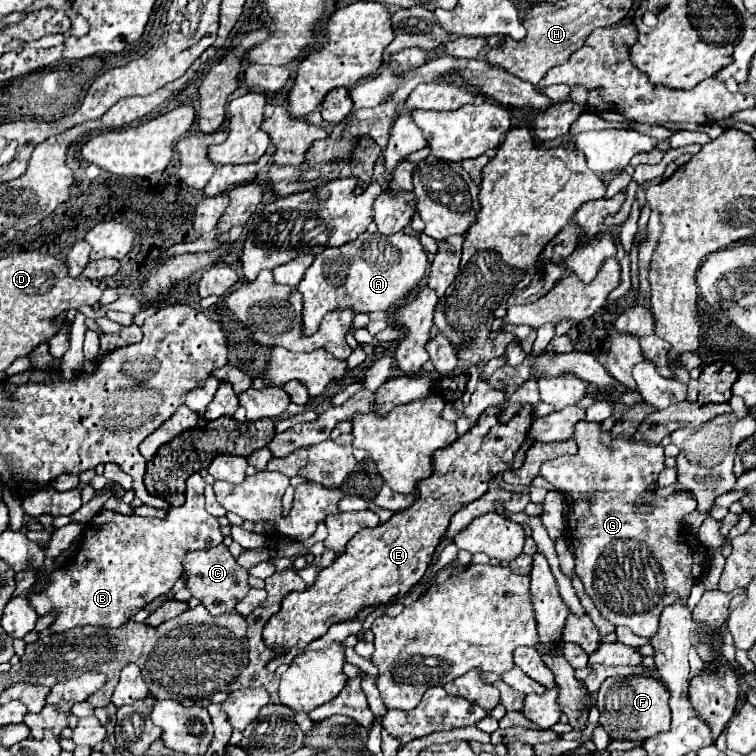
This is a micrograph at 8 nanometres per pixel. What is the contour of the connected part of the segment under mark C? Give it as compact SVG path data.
M223 543L217 547L185 553L183 575L185 575L185 589L189 589L191 595L197 597L211 615L221 615L221 613L233 611L235 605L251 589L247 583L249 573L235 561L235 557L229 553L227 545L223 545Z

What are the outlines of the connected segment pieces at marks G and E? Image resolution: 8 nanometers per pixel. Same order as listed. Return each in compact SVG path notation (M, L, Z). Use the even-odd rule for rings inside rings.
M579 421L575 425L573 439L579 445L575 455L557 457L553 461L545 461L541 465L541 475L555 485L555 489L565 493L569 505L567 525L570 518L581 517L579 533L575 525L573 537L573 551L575 551L575 573L585 585L585 593L593 599L595 607L601 615L613 625L625 625L635 635L653 637L657 631L661 611L675 603L677 599L687 601L693 583L701 577L705 567L705 553L699 549L699 541L687 533L681 525L681 519L697 507L697 501L687 495L669 495L657 497L655 479L663 471L663 447L661 445L647 445L643 441L629 441L629 439L611 439L609 433L601 431L599 423ZM637 503L651 503L655 505L653 513L639 515L633 511Z
M523 407L509 423L499 423L499 413L501 409L485 411L471 431L461 435L449 447L435 451L433 473L417 483L417 499L411 507L395 513L389 521L373 529L357 533L347 543L345 553L337 555L329 567L319 571L313 585L305 591L289 593L281 603L281 609L263 629L265 645L281 647L285 651L297 647L303 651L333 623L355 619L359 611L367 607L387 605L399 595L409 593L411 587L425 575L453 513L479 499L487 491L493 477L523 465L525 451L533 445L533 439L527 437L533 407Z

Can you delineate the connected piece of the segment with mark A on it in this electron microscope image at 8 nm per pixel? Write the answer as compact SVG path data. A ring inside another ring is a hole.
M399 231L393 235L381 233L361 233L355 241L341 247L329 247L315 255L313 265L307 269L303 281L299 283L299 293L303 295L303 333L311 335L319 329L325 313L351 307L357 313L387 311L389 307L403 301L421 281L427 269L427 251L423 249L417 235Z

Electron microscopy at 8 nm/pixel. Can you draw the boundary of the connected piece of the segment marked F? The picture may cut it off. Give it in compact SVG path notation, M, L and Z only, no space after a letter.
M607 677L597 693L601 725L613 741L643 741L669 729L669 691L653 677Z

